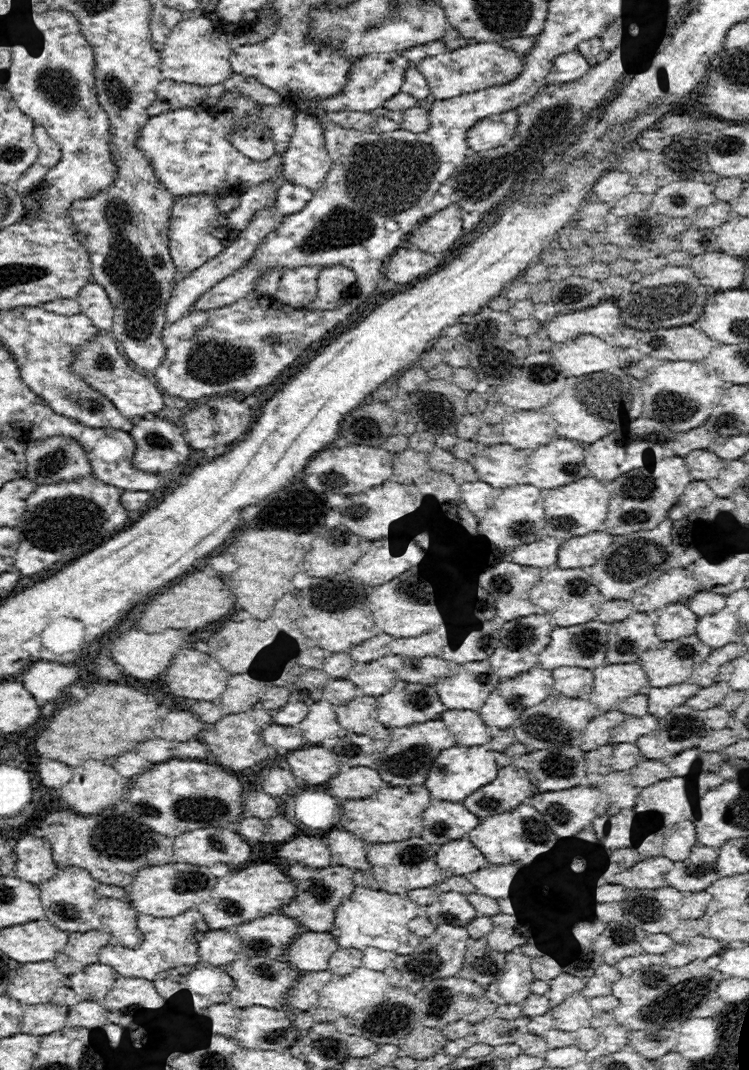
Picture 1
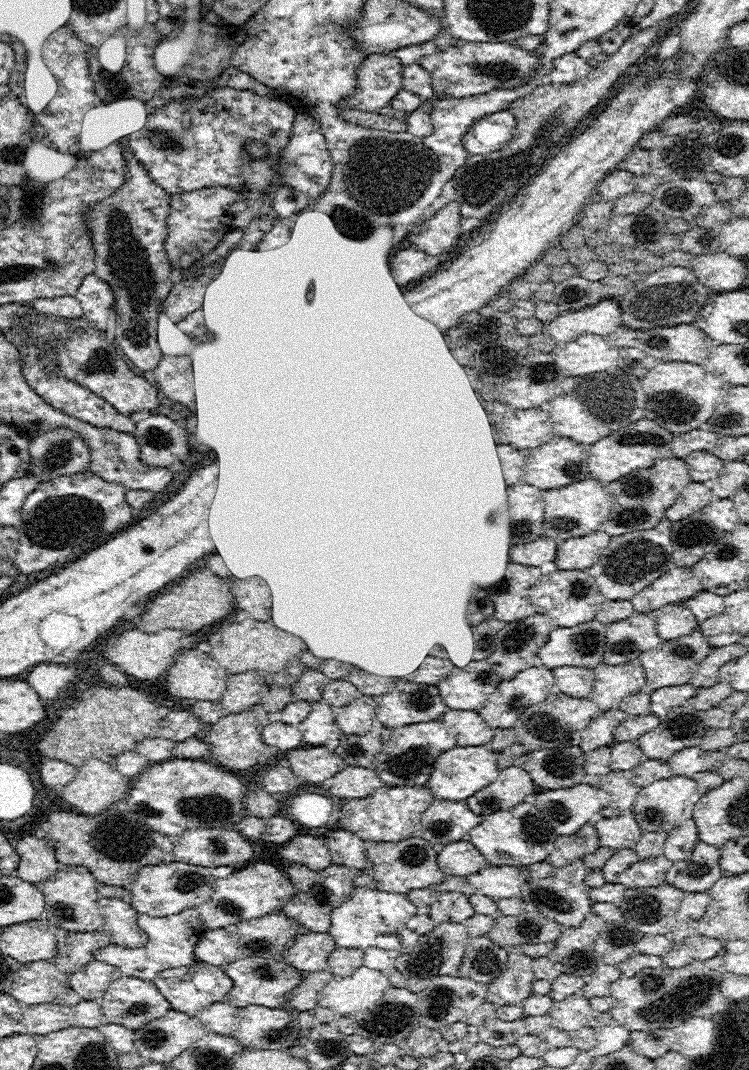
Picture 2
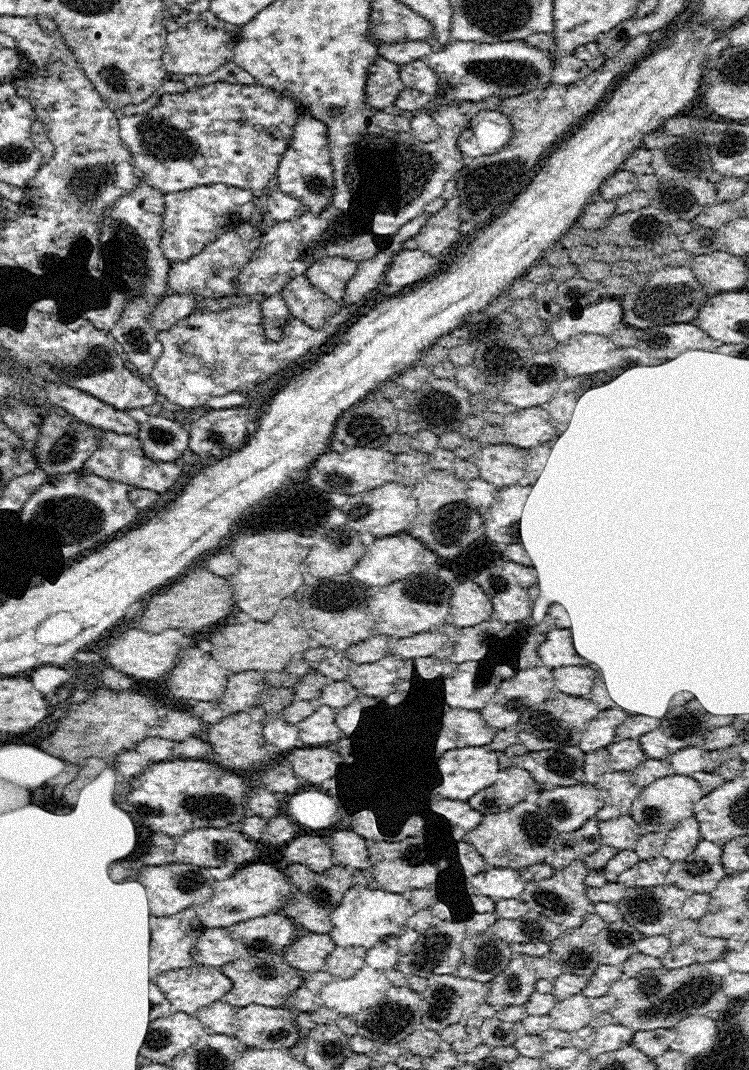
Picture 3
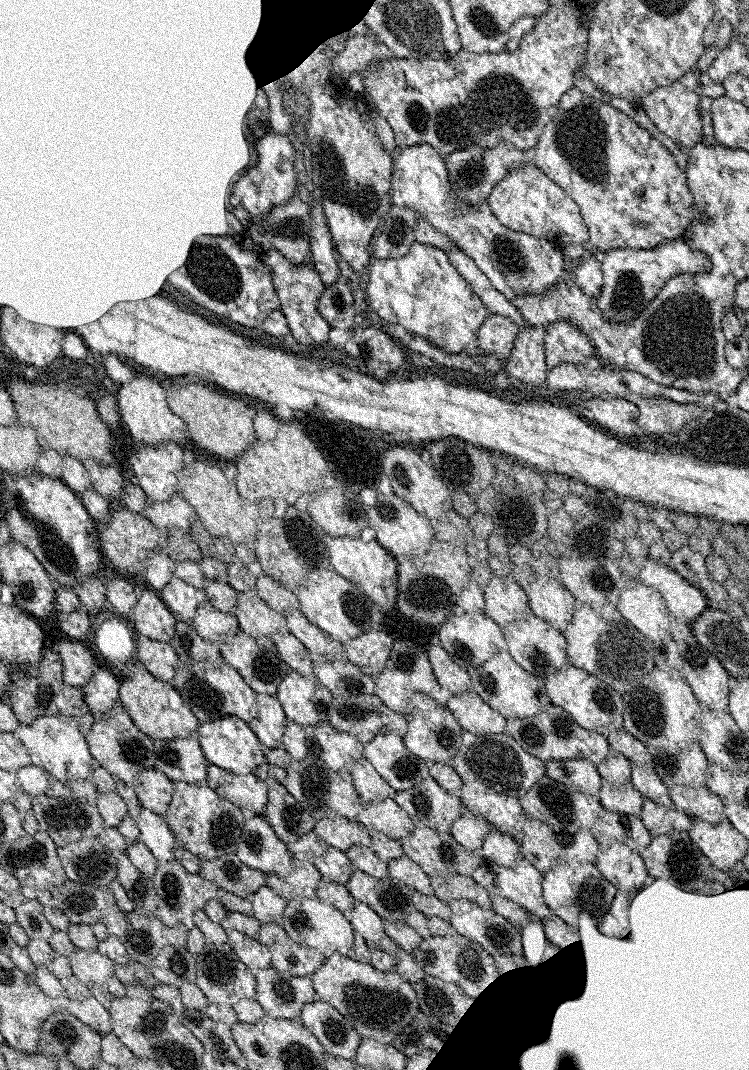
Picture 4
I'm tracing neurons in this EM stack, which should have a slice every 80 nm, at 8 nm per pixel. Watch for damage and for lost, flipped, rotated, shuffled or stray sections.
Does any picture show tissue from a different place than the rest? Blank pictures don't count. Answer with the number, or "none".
none

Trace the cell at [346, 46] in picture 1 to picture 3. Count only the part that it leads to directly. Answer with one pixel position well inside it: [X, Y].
[391, 22]

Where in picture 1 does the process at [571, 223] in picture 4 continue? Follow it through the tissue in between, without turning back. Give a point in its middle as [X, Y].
[198, 232]

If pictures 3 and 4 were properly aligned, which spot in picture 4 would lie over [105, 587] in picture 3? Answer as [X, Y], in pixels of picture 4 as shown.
[180, 342]

